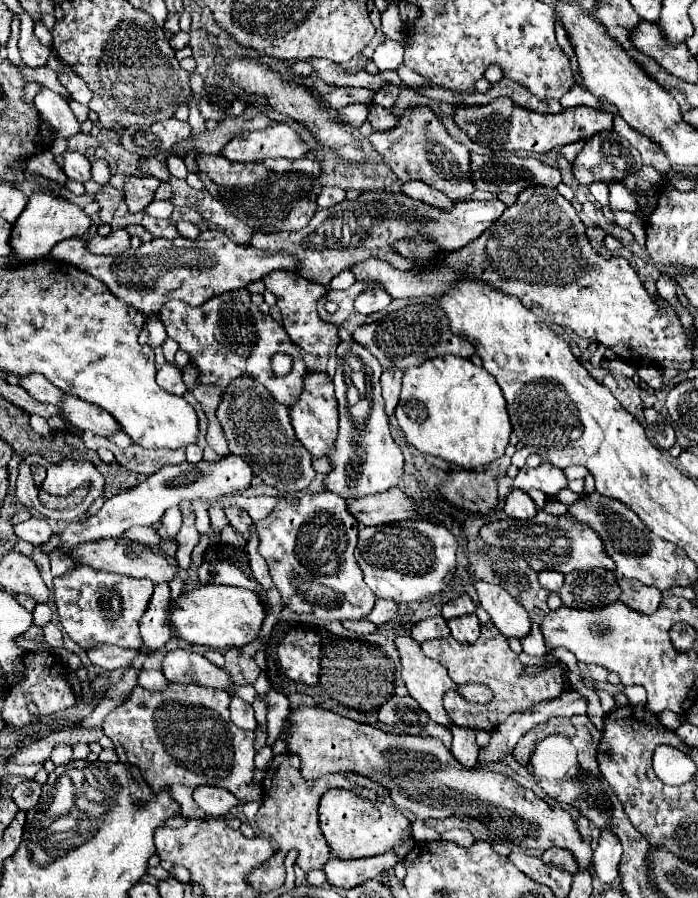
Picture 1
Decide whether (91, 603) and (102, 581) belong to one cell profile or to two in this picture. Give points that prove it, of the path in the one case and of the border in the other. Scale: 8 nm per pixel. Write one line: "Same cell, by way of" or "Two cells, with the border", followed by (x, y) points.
Same cell, by way of (97, 593)

